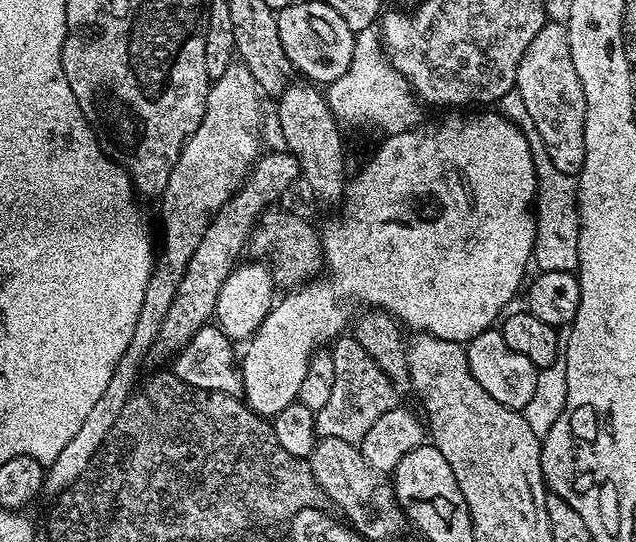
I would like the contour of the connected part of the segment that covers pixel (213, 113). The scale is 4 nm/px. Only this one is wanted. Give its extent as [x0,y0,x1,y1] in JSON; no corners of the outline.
[44,62,262,497]

